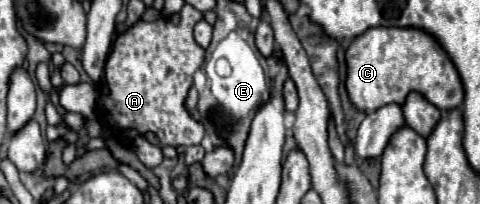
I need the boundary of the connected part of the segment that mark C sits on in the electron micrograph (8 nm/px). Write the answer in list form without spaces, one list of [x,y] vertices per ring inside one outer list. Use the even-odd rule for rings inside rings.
[[[369,28],[361,36],[357,36],[351,46],[345,52],[345,64],[347,64],[347,80],[345,88],[349,94],[349,102],[355,106],[357,112],[375,112],[377,108],[383,108],[387,104],[399,104],[407,100],[411,92],[419,92],[425,100],[429,100],[439,110],[455,110],[463,104],[463,86],[459,80],[459,74],[445,54],[445,50],[423,30],[417,28]]]

